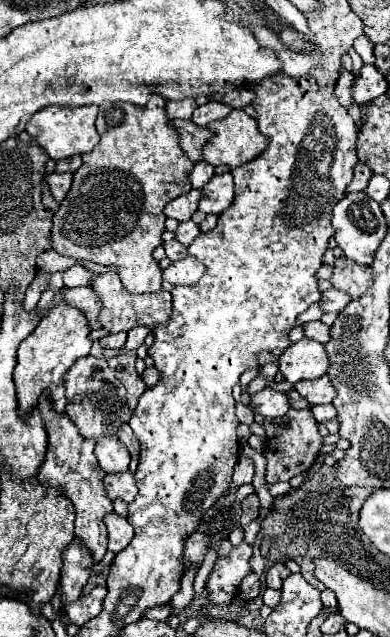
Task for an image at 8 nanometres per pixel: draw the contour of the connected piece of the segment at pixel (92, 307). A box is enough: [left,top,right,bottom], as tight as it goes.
[62,286,102,330]

